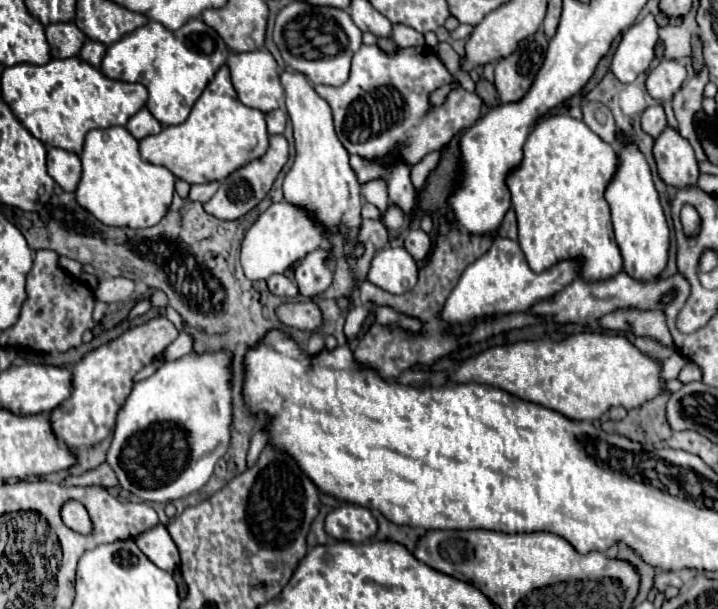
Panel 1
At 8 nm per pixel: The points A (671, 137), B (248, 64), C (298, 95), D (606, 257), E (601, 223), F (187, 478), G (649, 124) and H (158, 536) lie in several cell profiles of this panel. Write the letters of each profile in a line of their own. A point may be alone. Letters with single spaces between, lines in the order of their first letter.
A
B
C
D E
F
G
H

